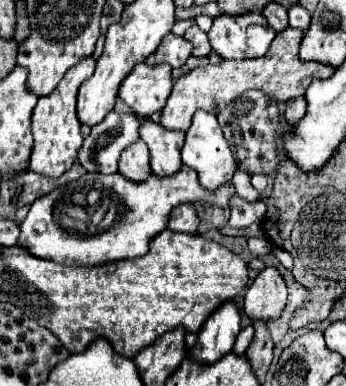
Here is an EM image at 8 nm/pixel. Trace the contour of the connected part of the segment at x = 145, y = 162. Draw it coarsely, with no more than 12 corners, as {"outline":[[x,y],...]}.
{"outline":[[141,139],[123,151],[119,173],[143,181],[151,173],[149,151]]}

